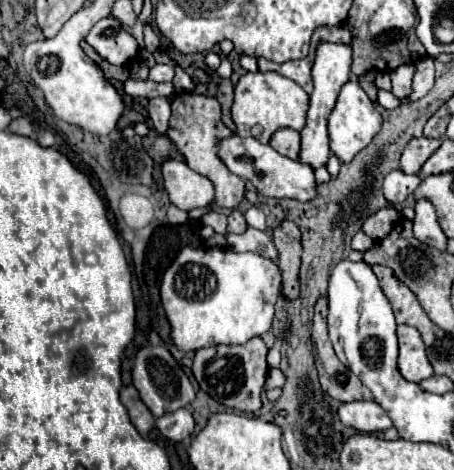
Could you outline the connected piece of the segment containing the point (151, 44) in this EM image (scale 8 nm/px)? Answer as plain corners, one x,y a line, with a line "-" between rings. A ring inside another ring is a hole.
151,25
143,26
143,34
145,48
151,53
158,50
160,47
160,39
159,36
153,31

